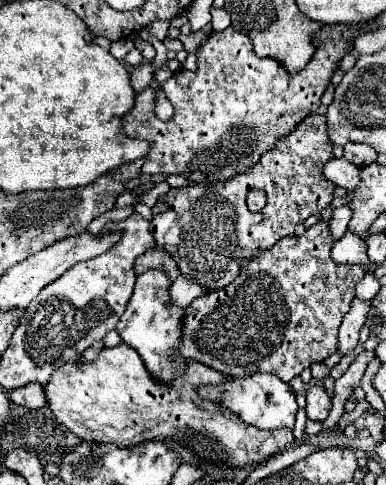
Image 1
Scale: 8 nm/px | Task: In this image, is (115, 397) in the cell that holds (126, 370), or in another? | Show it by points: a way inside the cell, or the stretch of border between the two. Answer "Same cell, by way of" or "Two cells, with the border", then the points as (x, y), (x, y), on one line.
Same cell, by way of (116, 392)

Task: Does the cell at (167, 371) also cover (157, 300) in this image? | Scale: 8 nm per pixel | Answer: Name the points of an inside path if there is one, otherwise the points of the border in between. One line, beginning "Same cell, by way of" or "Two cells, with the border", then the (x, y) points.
Same cell, by way of (160, 336)

